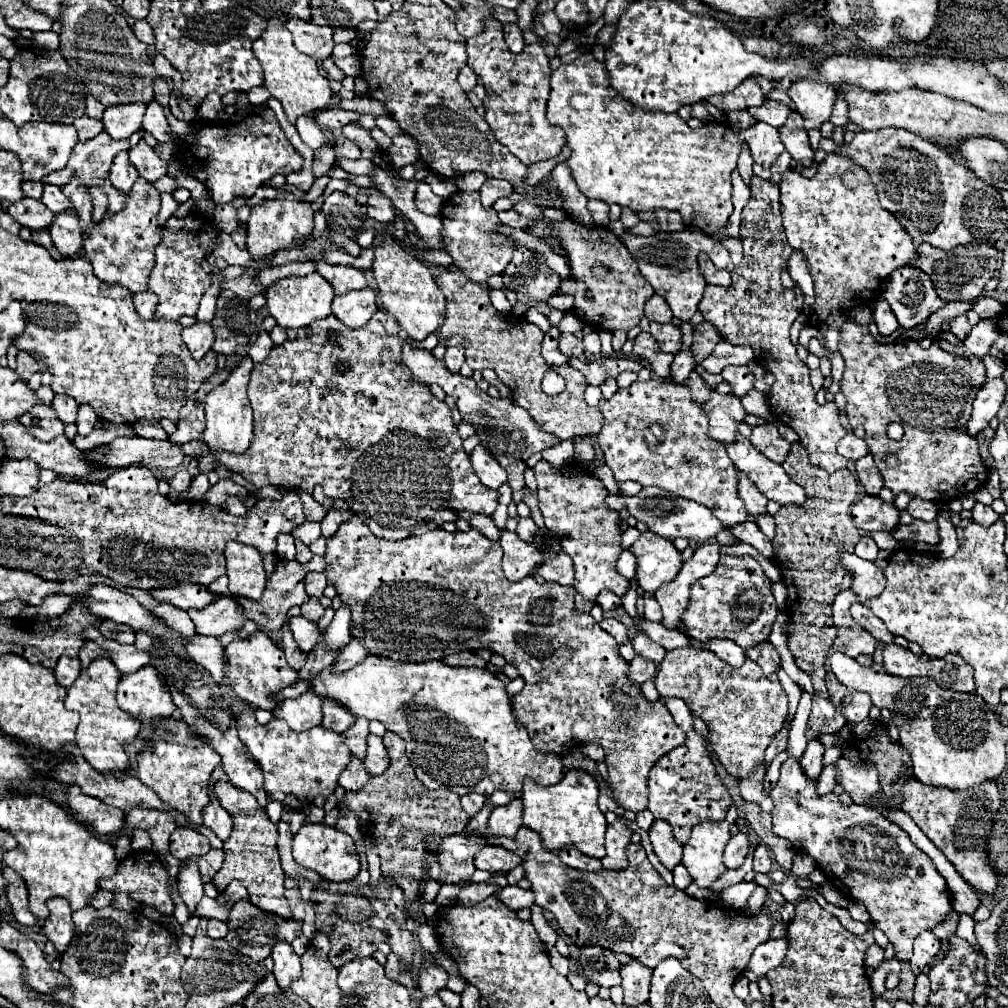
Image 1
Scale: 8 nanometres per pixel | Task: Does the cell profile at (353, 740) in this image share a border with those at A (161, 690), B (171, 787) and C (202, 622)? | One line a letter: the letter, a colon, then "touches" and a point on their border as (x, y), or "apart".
A: apart
B: apart
C: apart

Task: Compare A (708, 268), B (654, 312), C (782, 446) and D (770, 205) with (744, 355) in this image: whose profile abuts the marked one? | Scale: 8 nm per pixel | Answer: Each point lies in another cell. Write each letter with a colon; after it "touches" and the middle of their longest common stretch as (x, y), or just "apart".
A: apart
B: apart
C: apart
D: touches (741, 344)

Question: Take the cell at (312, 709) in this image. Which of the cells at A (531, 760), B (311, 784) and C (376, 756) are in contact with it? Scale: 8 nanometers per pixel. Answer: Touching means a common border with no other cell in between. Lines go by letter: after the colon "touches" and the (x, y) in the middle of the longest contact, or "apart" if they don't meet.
A: touches (317, 694)
B: touches (291, 727)
C: apart

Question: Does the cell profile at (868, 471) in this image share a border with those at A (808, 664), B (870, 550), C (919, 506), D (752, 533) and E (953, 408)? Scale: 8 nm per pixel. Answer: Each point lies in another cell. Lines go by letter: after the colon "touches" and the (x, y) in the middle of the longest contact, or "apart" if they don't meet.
A: touches (856, 477)
B: apart
C: apart
D: apart
E: touches (877, 467)

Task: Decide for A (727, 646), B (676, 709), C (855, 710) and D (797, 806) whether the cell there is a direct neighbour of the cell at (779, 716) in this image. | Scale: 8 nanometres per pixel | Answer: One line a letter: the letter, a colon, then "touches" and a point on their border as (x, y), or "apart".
A: touches (723, 660)
B: touches (682, 700)
C: apart
D: apart

